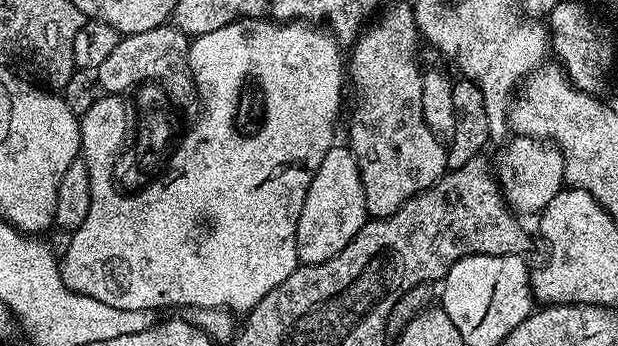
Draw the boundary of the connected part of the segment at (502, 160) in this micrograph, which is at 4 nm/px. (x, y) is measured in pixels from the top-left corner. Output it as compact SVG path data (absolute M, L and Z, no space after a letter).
M516 135L504 147L500 158L494 161L496 180L500 183L504 198L517 214L539 215L546 203L550 203L550 199L554 199L554 195L558 195L558 191L565 188L564 156L555 145L537 141L535 137Z

